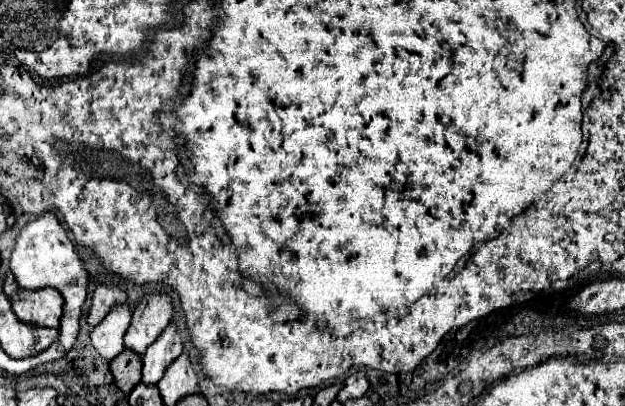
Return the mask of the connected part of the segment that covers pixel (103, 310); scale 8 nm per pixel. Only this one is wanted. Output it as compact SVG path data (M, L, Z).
M99 285L93 293L93 303L89 307L89 315L87 315L87 323L89 327L97 327L105 315L115 307L115 305L121 305L125 303L127 295L125 291L117 289L117 287L111 287L111 285Z

